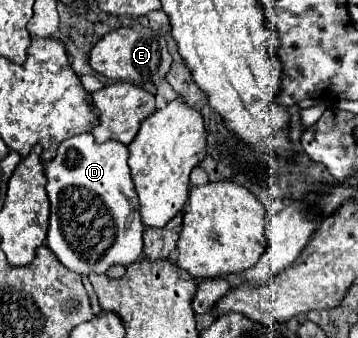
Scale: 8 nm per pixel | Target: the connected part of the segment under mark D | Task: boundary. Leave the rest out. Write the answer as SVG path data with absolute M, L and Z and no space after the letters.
M82 133L62 141L56 157L46 167L46 191L50 197L50 229L46 243L68 269L80 275L88 275L92 271L104 273L112 265L130 265L142 255L144 223L140 219L140 203L130 177L128 157L130 151L120 141L96 143L90 133Z

